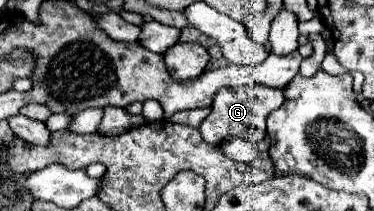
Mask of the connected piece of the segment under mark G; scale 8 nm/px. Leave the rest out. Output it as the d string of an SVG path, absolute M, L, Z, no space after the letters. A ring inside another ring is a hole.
M248 85L238 89L220 89L214 97L210 115L202 121L200 133L212 145L222 145L232 139L258 143L266 137L266 117L284 103L284 91L264 85Z

